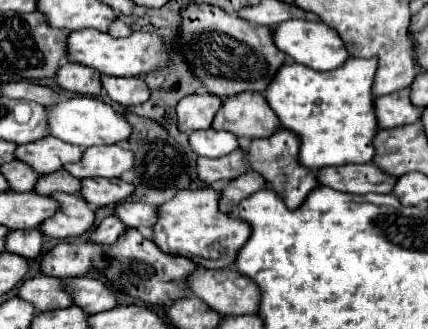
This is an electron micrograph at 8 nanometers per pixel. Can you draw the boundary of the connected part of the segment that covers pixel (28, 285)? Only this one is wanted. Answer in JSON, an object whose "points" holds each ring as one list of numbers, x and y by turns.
{"points":[[35,276,25,280,19,286,17,296,23,298,25,302,31,302,39,312,71,306,69,292,61,288,61,280,51,276]]}

